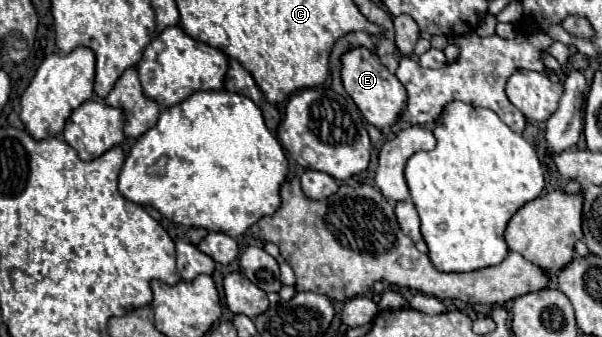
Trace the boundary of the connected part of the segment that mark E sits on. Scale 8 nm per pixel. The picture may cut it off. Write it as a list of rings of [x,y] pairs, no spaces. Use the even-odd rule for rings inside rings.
[[[358,47],[358,49],[352,49],[348,51],[344,57],[342,57],[342,83],[344,83],[344,89],[348,91],[348,95],[354,99],[354,103],[358,105],[358,109],[362,111],[364,119],[378,127],[378,129],[384,129],[384,127],[392,127],[396,123],[396,119],[400,117],[404,105],[406,105],[406,91],[404,91],[404,85],[396,79],[396,75],[392,75],[382,63],[380,59],[376,57],[376,53],[364,49],[364,47]]]

